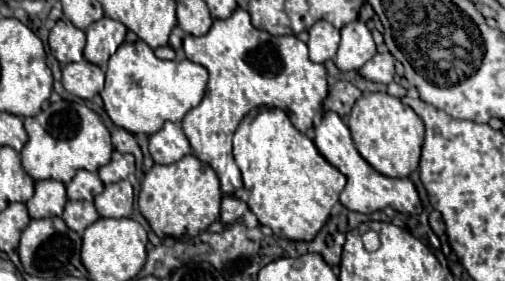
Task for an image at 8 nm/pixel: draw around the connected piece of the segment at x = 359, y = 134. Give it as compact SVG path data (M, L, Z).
M372 92L360 96L348 116L348 128L352 132L356 150L380 174L390 178L406 178L418 168L424 142L424 122L400 98L386 92Z

